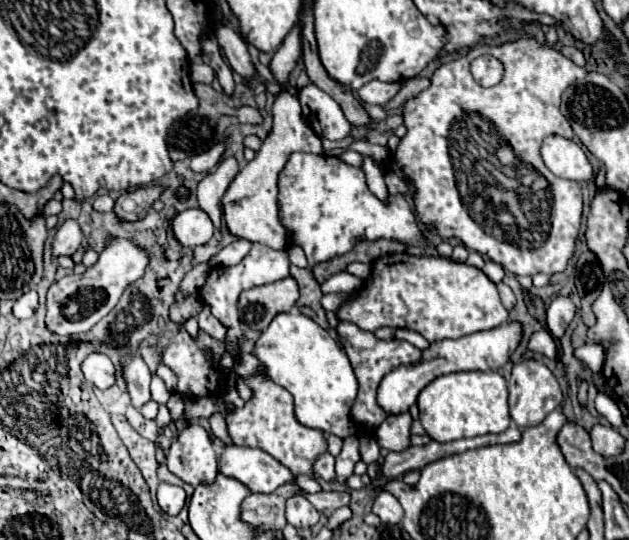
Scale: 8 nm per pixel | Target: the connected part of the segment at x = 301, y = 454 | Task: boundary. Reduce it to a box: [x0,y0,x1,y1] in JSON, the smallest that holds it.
[187,354,327,482]

